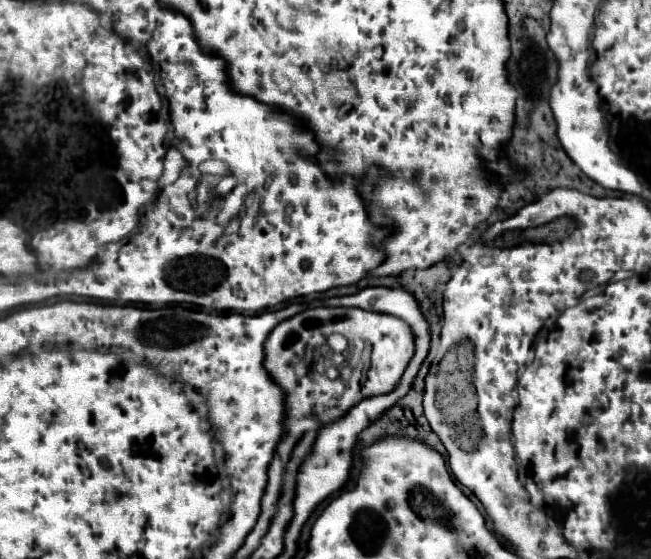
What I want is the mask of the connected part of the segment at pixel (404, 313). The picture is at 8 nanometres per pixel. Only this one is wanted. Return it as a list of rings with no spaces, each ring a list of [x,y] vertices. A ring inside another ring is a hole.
[[[365,287],[355,295],[329,298],[329,307],[361,307],[377,313],[393,313],[413,327],[417,333],[417,351],[411,359],[413,363],[413,379],[419,373],[421,363],[425,361],[431,347],[431,331],[425,315],[421,313],[419,301],[407,289],[389,289],[389,287]]]

